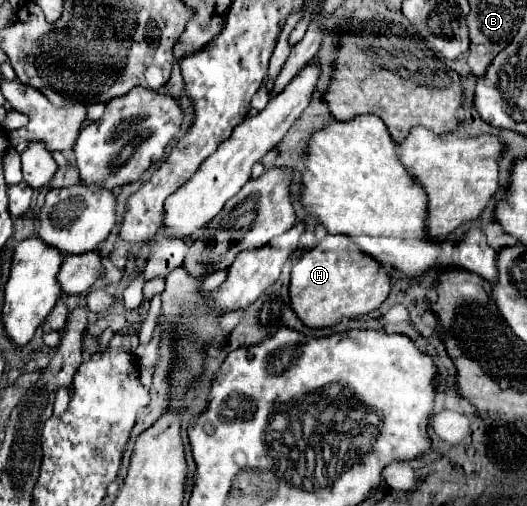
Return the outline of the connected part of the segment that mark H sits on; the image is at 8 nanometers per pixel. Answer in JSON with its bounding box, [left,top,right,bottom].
[290,235,390,329]

